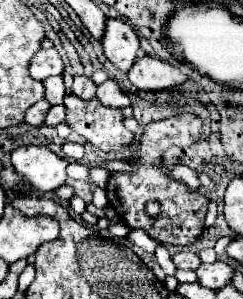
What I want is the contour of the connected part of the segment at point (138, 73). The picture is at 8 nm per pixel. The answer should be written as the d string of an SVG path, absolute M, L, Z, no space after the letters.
M140 57L130 69L128 79L132 81L134 87L142 91L162 91L182 85L188 79L188 75L184 75L180 69L172 67L166 61L154 57Z

